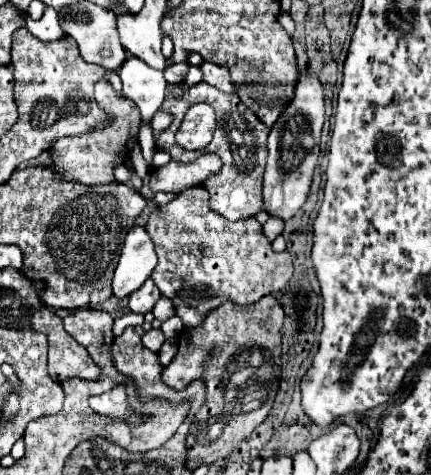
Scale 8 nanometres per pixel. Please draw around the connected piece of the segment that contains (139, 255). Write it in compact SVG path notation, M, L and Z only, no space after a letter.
M134 225L124 241L122 255L114 273L112 291L116 297L126 297L134 293L156 267L154 241L148 235L146 227Z

